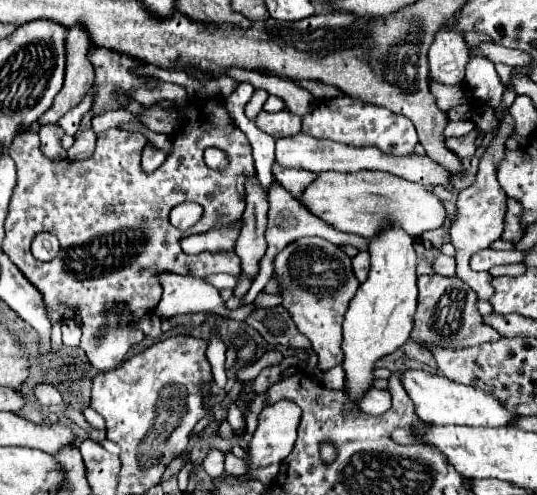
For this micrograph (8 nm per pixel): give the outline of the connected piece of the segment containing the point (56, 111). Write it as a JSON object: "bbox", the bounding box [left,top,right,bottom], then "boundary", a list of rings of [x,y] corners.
{"bbox":[39,27,95,123],"boundary":[[[73,27],[67,33],[67,69],[65,69],[65,83],[59,95],[55,97],[55,103],[51,105],[51,111],[47,111],[39,123],[57,123],[61,115],[65,115],[71,107],[75,107],[87,89],[93,85],[95,71],[91,71],[91,63],[87,63],[87,51],[95,47],[91,39],[87,39],[87,31],[83,27]]]}

